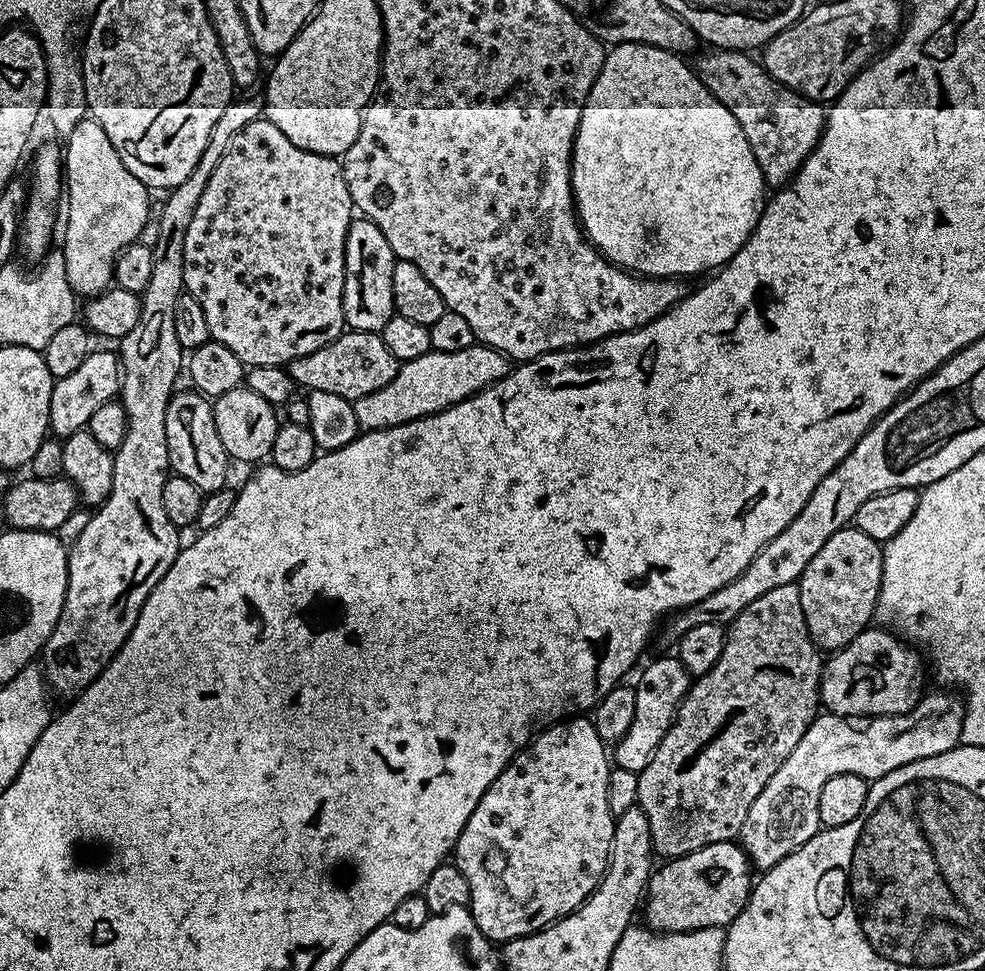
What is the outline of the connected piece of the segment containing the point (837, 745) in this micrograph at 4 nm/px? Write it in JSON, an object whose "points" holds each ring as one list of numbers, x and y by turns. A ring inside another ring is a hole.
{"points":[[944,691,948,692,921,695,910,712,898,713,897,716,873,716,857,722,846,716,838,716,835,712,817,714,810,722,806,734,802,734,802,742,798,742,794,750,790,750,790,758,786,758,786,762,782,762,782,766,774,770,774,778,770,778,762,794,754,798,754,806,750,806,750,814,746,814,746,822,742,822,738,843,752,861,753,869,767,870,774,867,821,831,818,798,822,794,822,786,826,786,830,778,838,778,838,774,858,774,863,780,871,782,910,762,918,762,934,754,946,754,946,750,957,747,961,743,964,700,955,691]]}

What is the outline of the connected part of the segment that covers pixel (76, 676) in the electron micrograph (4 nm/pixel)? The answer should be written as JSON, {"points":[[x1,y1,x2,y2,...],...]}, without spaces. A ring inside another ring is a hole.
{"points":[[233,99,222,110,222,118,214,124,210,134,210,142,206,142,206,150,202,150,202,158,198,158,198,166,190,170,190,178,177,188,171,189,155,217,158,222,158,242,151,247,154,254,154,271,150,274,150,286,140,296,142,314,138,326,130,330,118,342,118,359,120,362,120,390,118,399,124,405,128,425,126,438,122,438,122,446,114,454,116,461,116,476,112,479,112,493,105,498,103,504,95,509,96,512,80,528,76,541,68,548,68,581,66,582,66,598,62,606,62,614,58,614,58,622,44,643,42,649,42,671,47,687,53,693,61,692,67,698,75,697,84,691,90,682,118,654,118,650,126,642,130,630,134,630,134,622,138,622,138,614,146,602,146,598,158,586,158,582,170,570,176,555,182,547,181,529,170,522,166,509,162,507,162,486,166,486,170,475,168,466,168,451,166,450,166,406,173,392,177,391,176,379,182,376,182,365,186,360,185,349,180,347,178,334,174,331,174,306,180,295,186,291,184,286,184,251,186,250,186,230,190,230,190,221,194,218,194,210,198,210,198,202,206,191,206,182,210,182,210,174,218,170,218,162,228,152,234,138,250,122,261,119,262,104,259,99]]}

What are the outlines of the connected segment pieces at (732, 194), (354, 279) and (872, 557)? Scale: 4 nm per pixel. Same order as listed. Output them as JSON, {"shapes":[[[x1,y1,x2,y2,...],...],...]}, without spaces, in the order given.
{"shapes":[[[649,44,615,45,605,55,602,70,584,103,580,125,576,131,576,147,572,153,572,195,576,215,585,236,612,264,649,278,685,278,684,276,696,276,699,272,711,273,723,268,752,236,766,207,764,175,758,166,758,158,754,158,754,150,750,150,750,142,746,142,742,126,738,126,738,118,734,118,734,114,730,114,730,110,726,110,722,102,713,100,700,77,680,60,683,59,677,53]],[[367,218,353,219,344,239,344,323,354,332,381,332,394,314,392,275,396,255,386,242,386,234]],[[849,526,833,534,826,546,814,554,798,583,802,594,802,614,806,614,806,626,817,649,828,654,838,652,873,623,882,582,883,552,881,541]]]}

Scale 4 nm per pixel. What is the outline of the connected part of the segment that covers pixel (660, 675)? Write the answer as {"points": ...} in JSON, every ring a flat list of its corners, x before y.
{"points":[[679,655,660,656,641,674,640,681,635,681,634,687,634,722,631,723,630,730,626,730,624,737,614,746,614,764,617,768,634,770,638,774,658,750,666,730,670,730,672,720,689,690,690,677,686,666,682,666]]}

